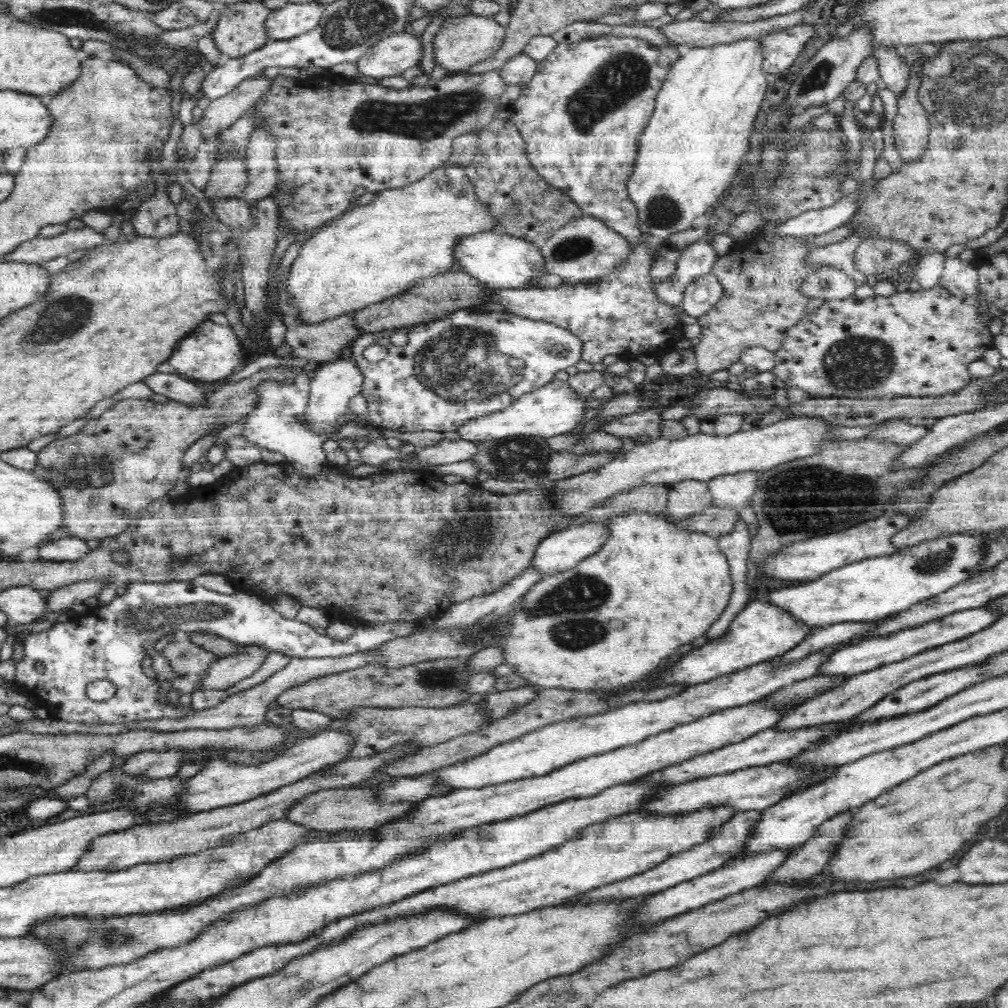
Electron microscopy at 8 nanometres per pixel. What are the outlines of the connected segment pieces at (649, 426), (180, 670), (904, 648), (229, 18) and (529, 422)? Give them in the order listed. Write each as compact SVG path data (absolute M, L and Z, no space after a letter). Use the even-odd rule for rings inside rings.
M654 407L652 410L644 408L636 413L609 418L601 424L599 430L617 437L630 437L640 441L640 444L647 443L661 436L660 425L663 420L660 413L660 408L658 412L654 412Z
M184 636L172 637L162 653L174 672L179 676L192 677L207 671L218 657Z
M978 607L958 611L949 614L948 617L938 618L937 621L926 622L918 628L906 629L904 632L898 632L894 636L886 638L872 638L872 640L864 640L860 644L854 646L844 646L840 648L836 654L832 654L832 658L820 668L820 674L827 676L844 676L857 675L877 669L878 667L898 662L899 660L913 657L915 654L942 646L954 641L960 641L969 637L971 634L980 632L986 627L992 626L1002 613L998 609L992 607Z
M242 1L225 5L218 12L219 23L216 23L212 32L215 45L221 52L223 59L244 57L245 54L253 53L254 50L261 49L269 42L270 38L266 27L264 27L264 22L270 16L271 11L262 1Z
M554 379L544 386L540 386L538 390L534 390L534 393L518 398L505 410L472 420L455 431L462 440L475 443L514 435L532 435L545 439L558 436L558 434L564 435L566 432L571 432L572 428L582 420L582 414L584 414L582 398L586 398L586 396L582 396L581 392L574 392L568 381Z

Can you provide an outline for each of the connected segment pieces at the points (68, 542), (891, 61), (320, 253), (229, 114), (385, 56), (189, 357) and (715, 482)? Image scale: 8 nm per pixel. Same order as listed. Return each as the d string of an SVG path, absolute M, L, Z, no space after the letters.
M74 537L42 542L38 548L39 558L47 561L80 561L92 552L84 539Z
M878 46L874 48L873 54L878 57L881 80L898 99L908 86L908 80L911 77L910 69L904 59L896 53L896 46Z
M449 163L408 186L379 191L368 204L353 206L334 222L313 231L292 263L292 270L286 274L286 290L308 324L354 312L402 293L423 278L457 269L453 252L455 242L462 235L494 231L496 222L498 219L488 207L478 201L474 185L466 176L465 165Z
M260 71L254 76L240 82L226 96L214 99L207 106L197 127L202 137L215 137L220 130L226 130L234 124L248 109L268 92L272 79L260 76Z
M407 31L389 34L357 60L360 74L381 79L401 75L422 58L420 37Z
M208 320L202 326L198 326L198 330L194 330L194 334L190 334L188 338L184 338L178 344L174 354L170 356L170 364L184 379L197 383L222 382L242 367L242 348L240 339L231 327L220 326L220 324L214 324Z
M738 472L724 474L706 482L716 507L727 507L735 510L751 506L755 483L761 472Z

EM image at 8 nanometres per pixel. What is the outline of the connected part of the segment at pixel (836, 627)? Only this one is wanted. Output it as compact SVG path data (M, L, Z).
M874 620L873 622L840 622L815 628L814 634L810 634L805 642L794 649L790 649L788 653L778 655L777 658L782 658L784 663L794 659L802 659L809 653L820 651L823 647L830 646L832 643L843 642L859 633L861 635L878 622L880 620Z

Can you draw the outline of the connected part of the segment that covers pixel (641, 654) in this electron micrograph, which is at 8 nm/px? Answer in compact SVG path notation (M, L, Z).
M654 511L628 512L622 515L612 516L606 520L610 529L610 538L592 556L578 562L570 570L560 574L542 577L529 591L522 596L519 604L522 610L516 612L509 620L509 631L503 642L503 664L511 664L516 668L516 674L524 678L526 682L536 685L538 688L566 688L568 690L611 691L614 689L634 688L646 680L654 670L660 668L664 659L682 644L692 642L695 638L706 634L709 626L721 618L726 610L733 591L733 582L727 556L719 549L717 539L706 534L690 532L674 525L654 514Z

